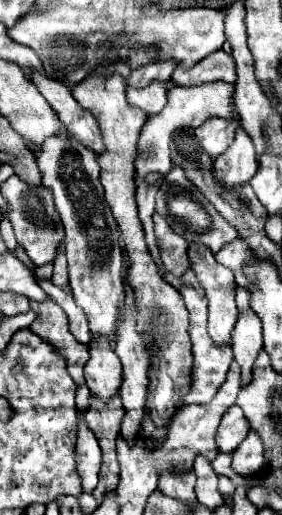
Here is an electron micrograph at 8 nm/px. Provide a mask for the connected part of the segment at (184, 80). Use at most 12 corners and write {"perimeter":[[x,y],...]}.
{"perimeter":[[225,41],[221,51],[191,69],[175,67],[175,85],[235,83],[237,69]]}

